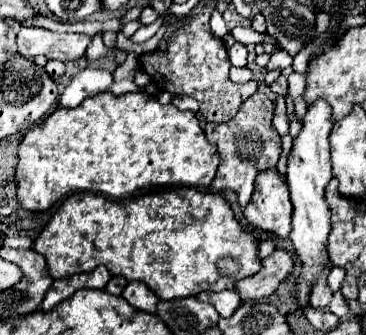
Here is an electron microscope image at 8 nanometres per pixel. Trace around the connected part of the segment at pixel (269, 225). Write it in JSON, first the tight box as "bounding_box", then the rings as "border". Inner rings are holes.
{"bounding_box":[244,170,292,240],"border":[[[274,170],[260,172],[256,178],[256,188],[244,218],[252,228],[286,240],[290,234],[292,202],[288,196],[288,184]]]}

